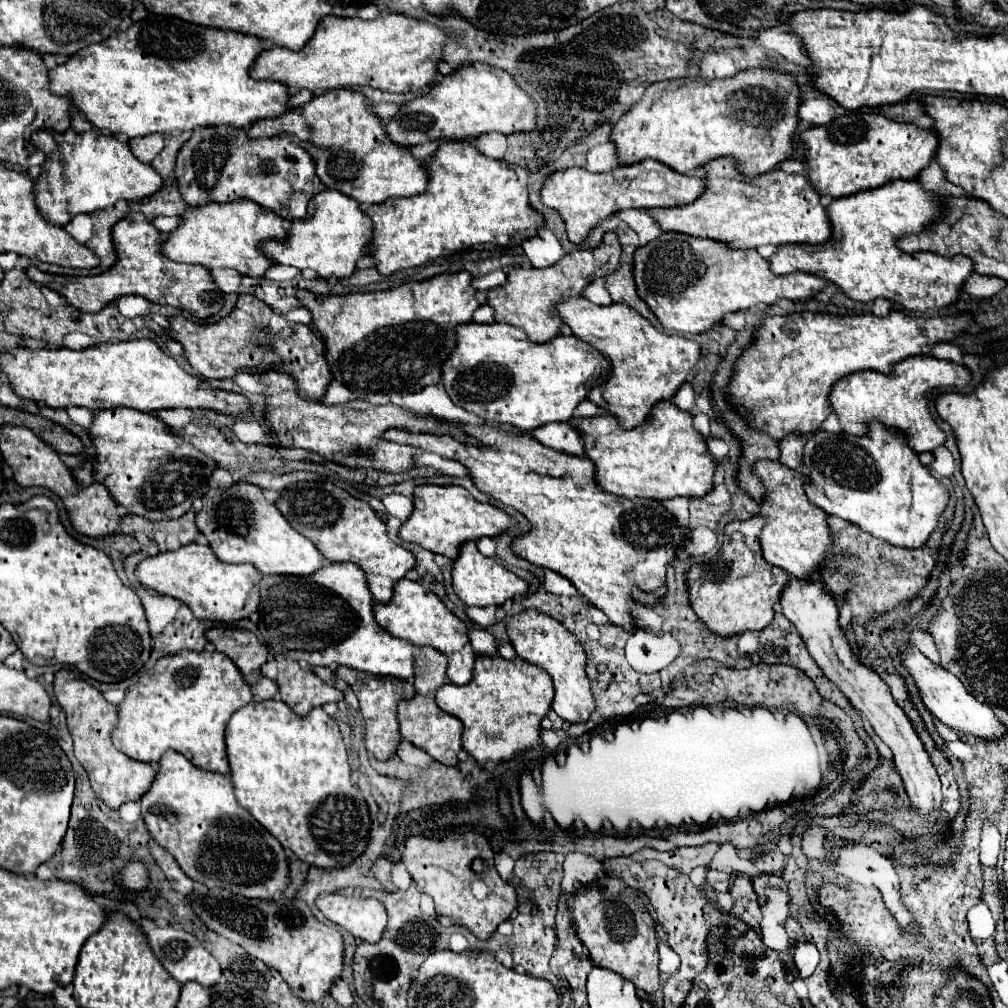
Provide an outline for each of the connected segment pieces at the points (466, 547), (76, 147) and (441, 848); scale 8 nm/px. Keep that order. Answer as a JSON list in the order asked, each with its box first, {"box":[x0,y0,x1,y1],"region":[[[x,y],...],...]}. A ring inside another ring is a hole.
[{"box":[451,541,529,607],"region":[[[465,541],[461,545],[459,555],[453,561],[451,579],[453,579],[455,595],[469,607],[473,607],[473,605],[477,605],[477,607],[489,607],[489,605],[499,607],[507,599],[513,599],[515,595],[527,595],[527,591],[529,591],[529,583],[525,579],[507,571],[497,559],[481,555],[473,541]]]},{"box":[31,129,163,225],"region":[[[67,129],[65,133],[35,131],[31,135],[35,149],[45,153],[41,175],[35,179],[35,205],[39,213],[53,225],[67,225],[71,217],[79,213],[93,213],[99,209],[111,209],[119,199],[139,201],[161,189],[163,181],[151,165],[141,163],[131,153],[127,139],[117,135],[105,135],[99,131],[77,133]]]},{"box":[401,833,517,939],"region":[[[453,833],[443,839],[409,837],[401,861],[407,867],[413,883],[427,893],[439,915],[447,915],[453,923],[467,927],[477,939],[489,939],[499,923],[507,921],[511,911],[517,907],[515,889],[503,881],[493,865],[493,849],[489,841],[479,833]],[[473,859],[483,859],[487,869],[483,873],[473,873]]]}]

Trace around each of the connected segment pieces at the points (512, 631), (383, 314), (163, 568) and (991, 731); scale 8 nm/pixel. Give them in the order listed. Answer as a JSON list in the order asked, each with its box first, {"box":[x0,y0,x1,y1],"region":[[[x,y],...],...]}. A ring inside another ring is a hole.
[{"box":[507,609,595,723],"region":[[[525,609],[517,615],[511,615],[507,619],[507,635],[519,657],[543,667],[551,675],[555,687],[551,709],[569,723],[587,721],[595,709],[595,701],[591,693],[591,683],[587,681],[585,673],[585,653],[579,641],[559,621],[537,609]]]},{"box":[297,271,479,395],"region":[[[467,271],[441,273],[429,281],[413,281],[387,291],[373,293],[349,293],[349,295],[315,295],[311,291],[297,291],[297,299],[305,309],[309,309],[313,329],[323,339],[325,359],[335,381],[343,383],[347,389],[367,395],[367,393],[417,393],[427,385],[441,383],[441,365],[447,355],[455,349],[455,327],[469,323],[473,311],[479,307],[475,299],[475,289],[471,287],[471,275]]]},{"box":[135,545,261,623],"region":[[[183,545],[175,551],[157,553],[155,557],[143,559],[135,567],[135,577],[141,585],[155,589],[161,595],[169,595],[173,599],[183,601],[199,619],[235,623],[239,619],[249,617],[257,611],[259,595],[257,585],[261,581],[261,573],[247,563],[229,565],[223,563],[211,553],[209,545]]]},{"box":[901,647,1005,739],"region":[[[901,647],[901,663],[907,669],[907,673],[915,679],[925,707],[939,721],[943,721],[957,733],[969,733],[973,737],[983,737],[983,739],[997,739],[1005,733],[1005,727],[1001,725],[1001,721],[995,717],[995,713],[987,705],[983,705],[975,697],[971,697],[971,693],[967,693],[967,689],[963,689],[961,681],[953,673],[949,673],[941,665],[935,665],[933,661],[929,661],[919,649]]]}]

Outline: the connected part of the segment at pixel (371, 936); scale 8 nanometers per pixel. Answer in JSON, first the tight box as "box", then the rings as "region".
{"box":[317,893,387,943],"region":[[[327,893],[317,899],[317,909],[329,921],[367,943],[379,941],[387,925],[387,911],[383,909],[383,903],[373,897],[345,897],[339,893]]]}

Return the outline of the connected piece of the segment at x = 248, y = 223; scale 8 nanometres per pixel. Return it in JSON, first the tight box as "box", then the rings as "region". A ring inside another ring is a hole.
{"box":[159,199,287,277],"region":[[[251,199],[197,205],[189,207],[181,215],[179,227],[169,233],[159,251],[177,263],[195,263],[207,269],[227,267],[239,271],[241,275],[263,277],[271,261],[259,251],[259,245],[267,239],[283,239],[287,235],[285,225],[287,223],[279,215],[255,205]]]}

